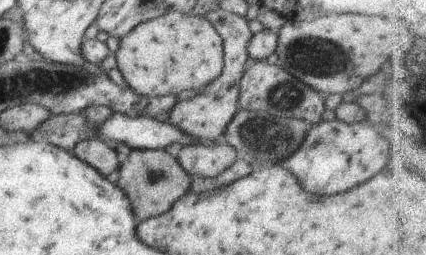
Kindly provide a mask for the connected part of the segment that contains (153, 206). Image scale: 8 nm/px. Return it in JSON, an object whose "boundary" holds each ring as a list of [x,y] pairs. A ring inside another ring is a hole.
{"boundary":[[[158,150],[132,151],[130,157],[118,169],[118,182],[115,184],[130,199],[130,205],[134,209],[134,217],[138,221],[166,213],[178,197],[184,197],[186,193],[191,191],[194,178],[190,173],[184,171],[178,163],[177,157],[166,151]]]}

